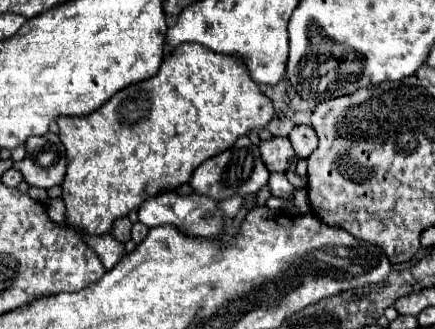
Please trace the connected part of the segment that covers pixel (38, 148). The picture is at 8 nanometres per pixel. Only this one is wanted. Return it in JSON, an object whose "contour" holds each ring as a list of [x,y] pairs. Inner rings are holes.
{"contour":[[[34,136],[26,140],[26,158],[16,162],[16,168],[24,174],[24,180],[36,188],[60,186],[66,176],[66,152],[60,142],[48,140],[48,136]]]}

